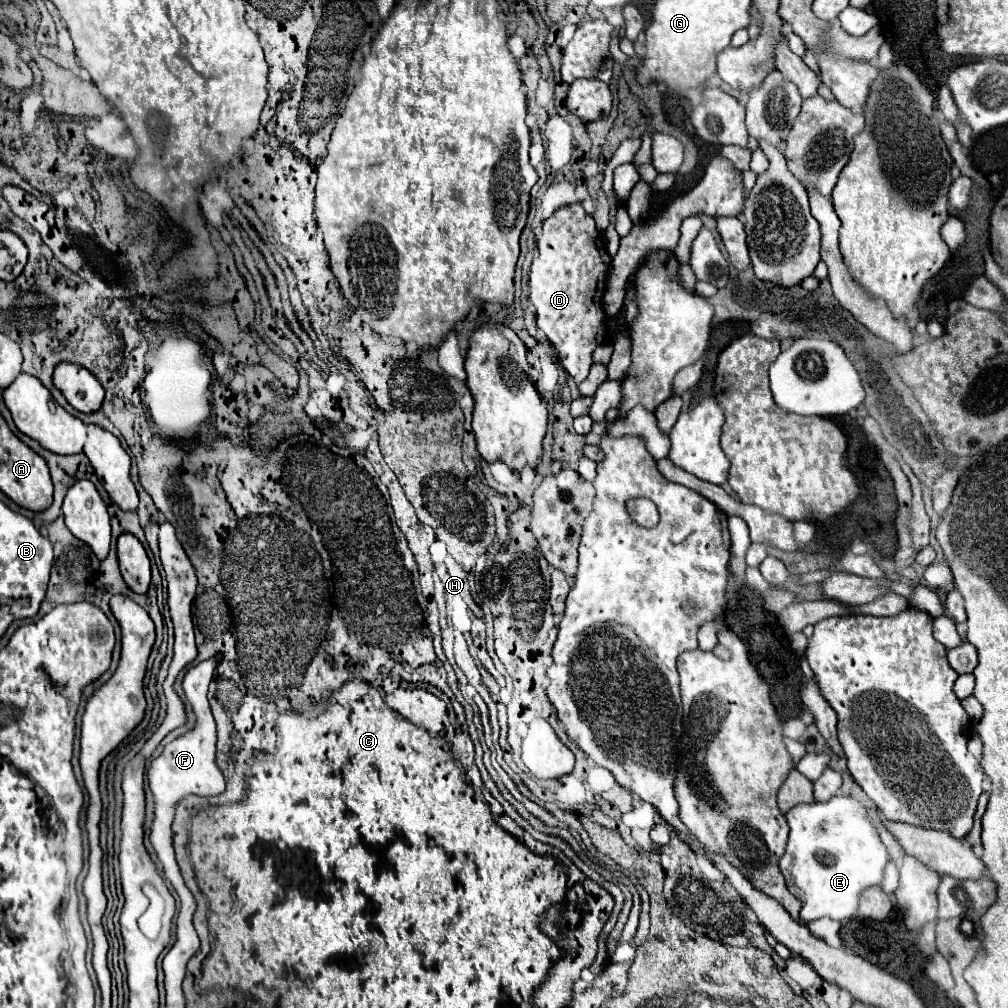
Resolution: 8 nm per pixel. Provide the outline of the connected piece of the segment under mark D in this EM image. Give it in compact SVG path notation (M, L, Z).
M580 204L556 210L546 222L538 242L538 256L530 268L530 300L536 306L538 328L558 352L564 370L580 384L592 366L592 352L608 340L602 296L606 290L610 256L592 216Z

